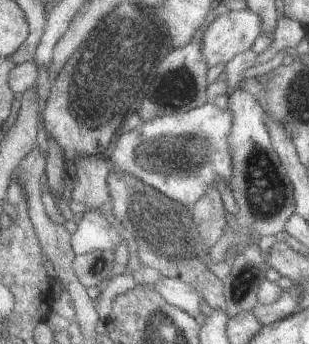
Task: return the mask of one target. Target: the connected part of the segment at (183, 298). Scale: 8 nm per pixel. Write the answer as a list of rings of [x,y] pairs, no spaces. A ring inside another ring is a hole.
[[[163,276],[163,279],[150,284],[153,291],[157,291],[167,303],[189,313],[191,317],[195,318],[202,314],[204,308],[202,296],[185,281]]]

